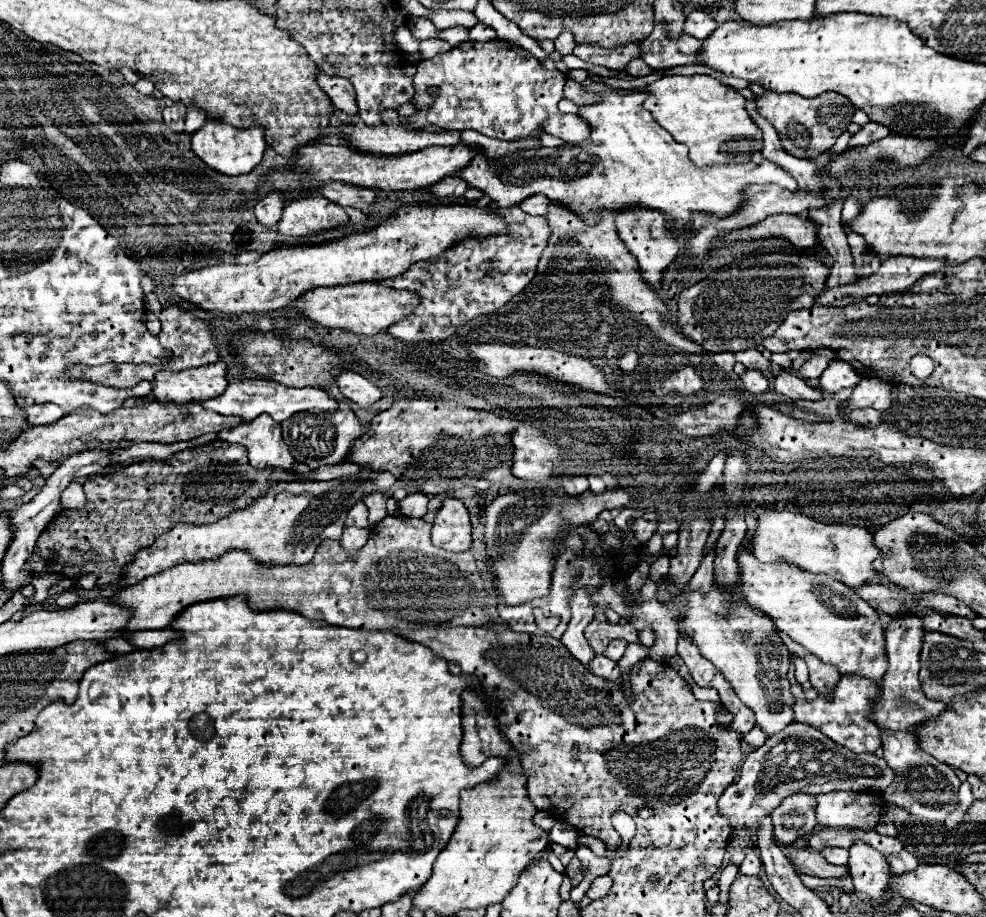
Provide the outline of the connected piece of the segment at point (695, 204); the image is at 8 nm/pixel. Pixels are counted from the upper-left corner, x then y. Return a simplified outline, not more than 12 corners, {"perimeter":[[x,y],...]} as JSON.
{"perimeter":[[591,78],[583,144],[479,154],[455,176],[501,208],[533,194],[587,224],[601,208],[733,214],[769,160],[691,164],[643,108]]}

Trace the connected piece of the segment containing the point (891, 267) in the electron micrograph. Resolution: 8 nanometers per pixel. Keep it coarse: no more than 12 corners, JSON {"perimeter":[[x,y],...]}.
{"perimeter":[[885,258],[851,286],[823,290],[817,304],[847,306],[869,294],[905,292],[947,260]]}

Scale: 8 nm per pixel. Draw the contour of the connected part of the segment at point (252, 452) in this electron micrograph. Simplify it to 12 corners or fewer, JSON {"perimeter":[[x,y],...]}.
{"perimeter":[[263,414],[219,434],[255,468],[289,470],[281,424]]}

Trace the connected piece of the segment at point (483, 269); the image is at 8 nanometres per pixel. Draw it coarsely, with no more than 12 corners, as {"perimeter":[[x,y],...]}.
{"perimeter":[[545,216],[383,280],[421,296],[387,332],[443,342],[535,278]]}

